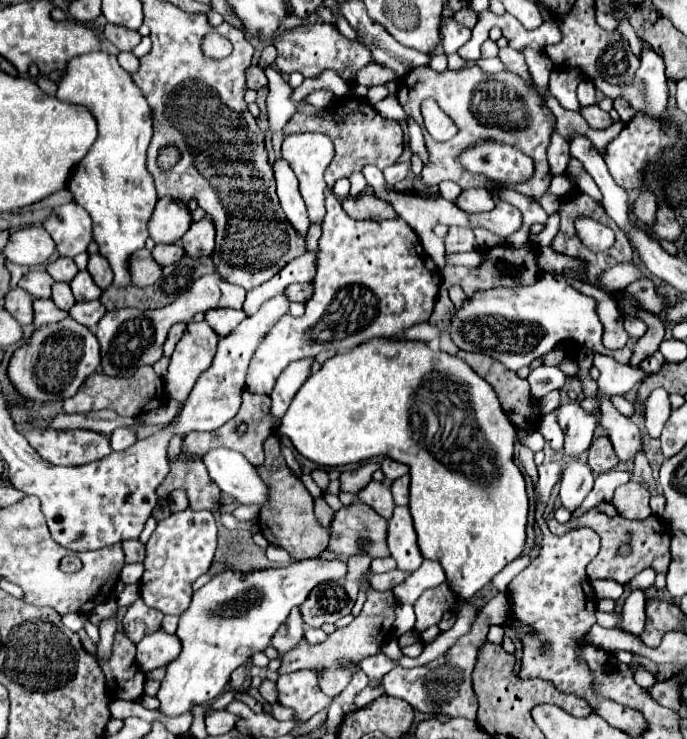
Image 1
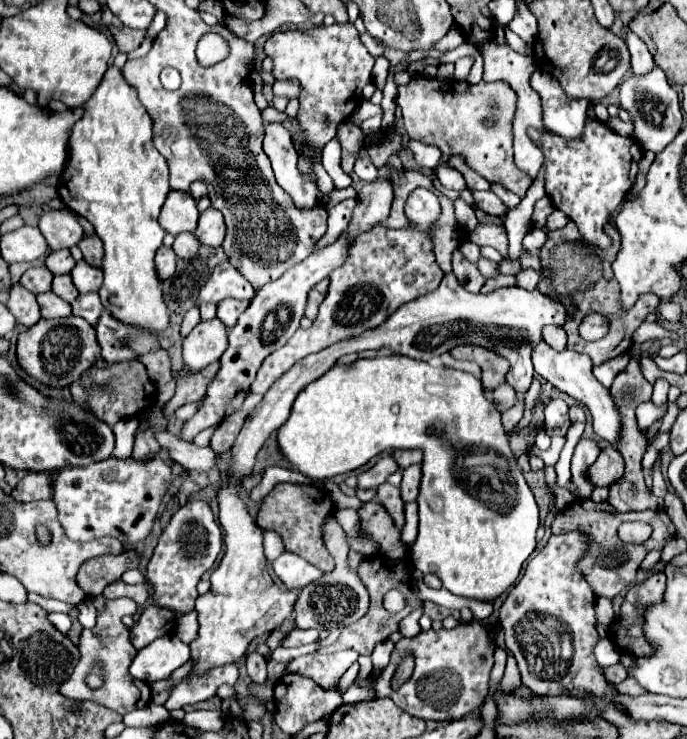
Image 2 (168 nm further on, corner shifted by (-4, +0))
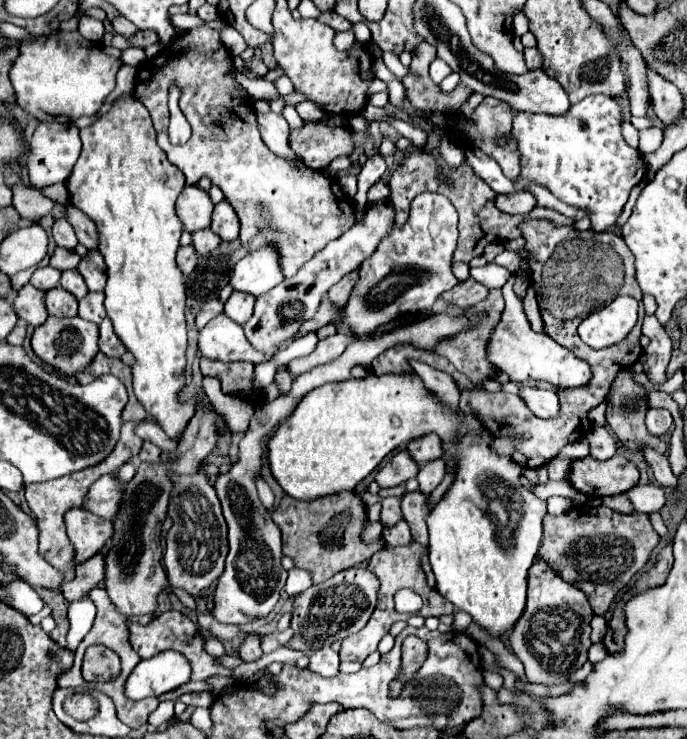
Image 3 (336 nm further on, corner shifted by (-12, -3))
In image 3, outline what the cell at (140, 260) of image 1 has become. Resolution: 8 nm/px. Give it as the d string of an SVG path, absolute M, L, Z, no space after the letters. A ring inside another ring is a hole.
M184 246L184 248L178 248L178 256L176 256L176 264L180 268L180 272L184 276L188 276L194 268L196 268L196 262L198 262L198 254L192 246Z

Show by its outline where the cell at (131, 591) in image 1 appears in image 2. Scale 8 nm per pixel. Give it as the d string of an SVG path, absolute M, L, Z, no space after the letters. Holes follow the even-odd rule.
M108 599L106 601L106 613L112 621L104 621L104 609L98 613L96 617L96 625L92 629L82 629L80 633L80 661L78 665L74 667L72 675L68 677L68 681L64 681L64 685L60 685L60 693L64 697L70 697L70 699L86 699L86 701L94 701L94 703L100 703L104 705L106 709L112 709L120 715L126 715L134 709L142 709L144 705L148 705L150 701L150 691L144 683L138 683L138 681L132 681L130 673L128 673L128 667L136 655L136 649L132 647L132 643L128 641L128 635L130 631L122 625L122 617L124 615L134 615L136 613L136 605L132 599ZM94 665L100 665L102 673L104 673L104 685L100 689L90 689L84 679L88 675L88 671L94 667Z

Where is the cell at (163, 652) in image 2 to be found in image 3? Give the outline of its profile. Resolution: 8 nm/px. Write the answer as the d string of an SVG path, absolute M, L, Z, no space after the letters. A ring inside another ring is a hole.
M160 652L148 660L142 660L126 680L126 696L142 700L148 696L160 696L190 680L192 668L186 656L180 652Z

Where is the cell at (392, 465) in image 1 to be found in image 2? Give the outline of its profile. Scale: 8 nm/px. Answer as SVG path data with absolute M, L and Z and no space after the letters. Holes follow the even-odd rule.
M396 449L396 451L394 451L394 459L396 459L396 463L400 465L400 469L406 469L406 467L422 461L422 451L420 451L420 449L412 449L412 451Z

